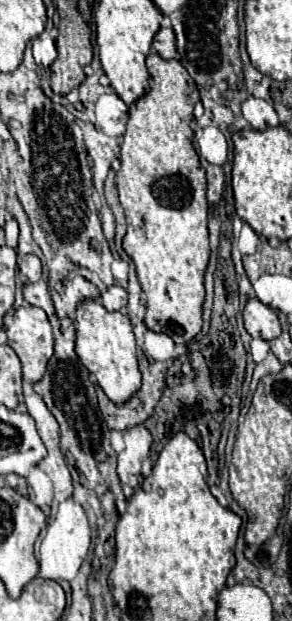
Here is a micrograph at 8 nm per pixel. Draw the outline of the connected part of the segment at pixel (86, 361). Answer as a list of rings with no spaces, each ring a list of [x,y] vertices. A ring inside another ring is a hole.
[[[82,299],[76,307],[76,355],[82,365],[96,375],[102,391],[122,405],[126,397],[134,395],[138,389],[142,375],[136,361],[136,343],[128,315],[120,311],[106,311],[94,299]]]

